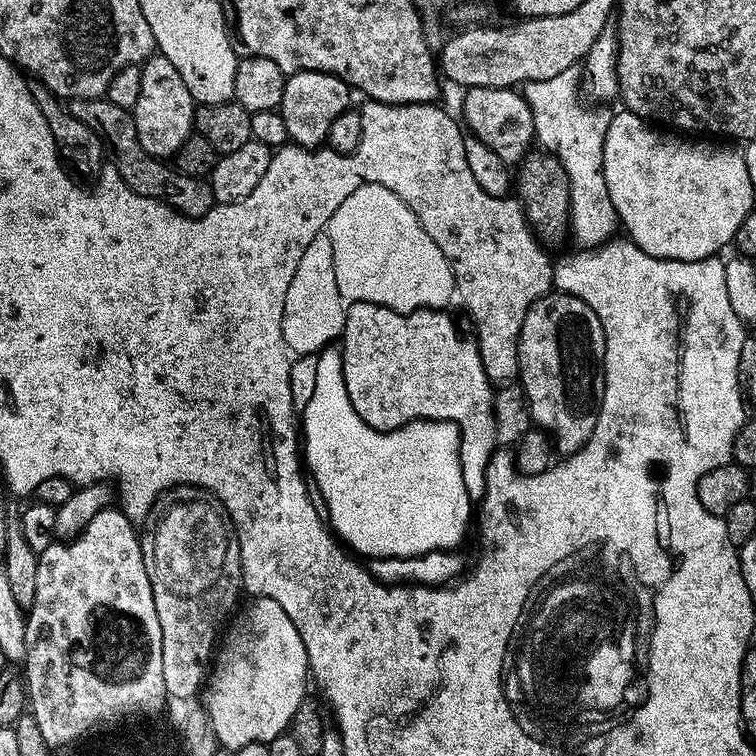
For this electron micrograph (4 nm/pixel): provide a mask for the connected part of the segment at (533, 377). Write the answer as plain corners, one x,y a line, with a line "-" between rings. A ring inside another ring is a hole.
556,292
543,296
530,306
520,331
518,384
524,389
531,423
551,436
557,453
575,454
591,440
604,397
604,331
602,322
598,322
598,314
594,314
586,302

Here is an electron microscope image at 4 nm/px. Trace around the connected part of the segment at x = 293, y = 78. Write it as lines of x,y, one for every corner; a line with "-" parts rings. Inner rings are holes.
294,72
284,81
278,117
284,123
287,139
297,148
317,149
327,141
330,126
338,114
349,111
350,85
331,72

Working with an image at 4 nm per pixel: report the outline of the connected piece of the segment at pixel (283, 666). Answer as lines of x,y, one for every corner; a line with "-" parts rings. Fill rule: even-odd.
265,596
255,597
251,602
253,604
246,605
244,609
241,607
231,617
202,692
203,711
208,713
214,734
224,750
228,747
238,749
247,744
267,744
275,736
281,735
291,725
294,710
298,710
298,706
305,700
307,692
304,691
308,684
310,688
306,646
302,646
302,638
294,622
290,622
290,614
286,614
278,602

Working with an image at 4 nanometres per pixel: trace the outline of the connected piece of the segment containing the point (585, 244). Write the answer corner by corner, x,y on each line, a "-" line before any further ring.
575,67
547,81
532,81
523,85
522,95
532,112
535,139
538,144
540,142
539,147
556,157
567,172
571,190
570,236
577,247
585,249
611,241
617,235
620,223
614,202
610,199
609,187
606,186
604,168
606,130
614,114
606,106
586,108
579,104
581,82
581,69

